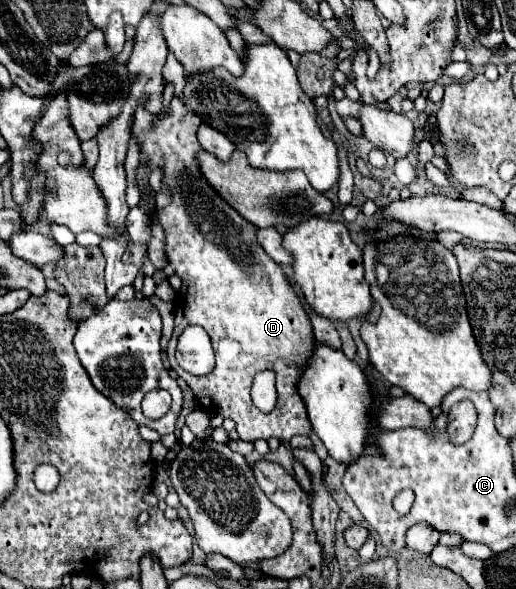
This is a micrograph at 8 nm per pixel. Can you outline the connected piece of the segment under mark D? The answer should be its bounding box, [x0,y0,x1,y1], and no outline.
[133,97,315,441]

